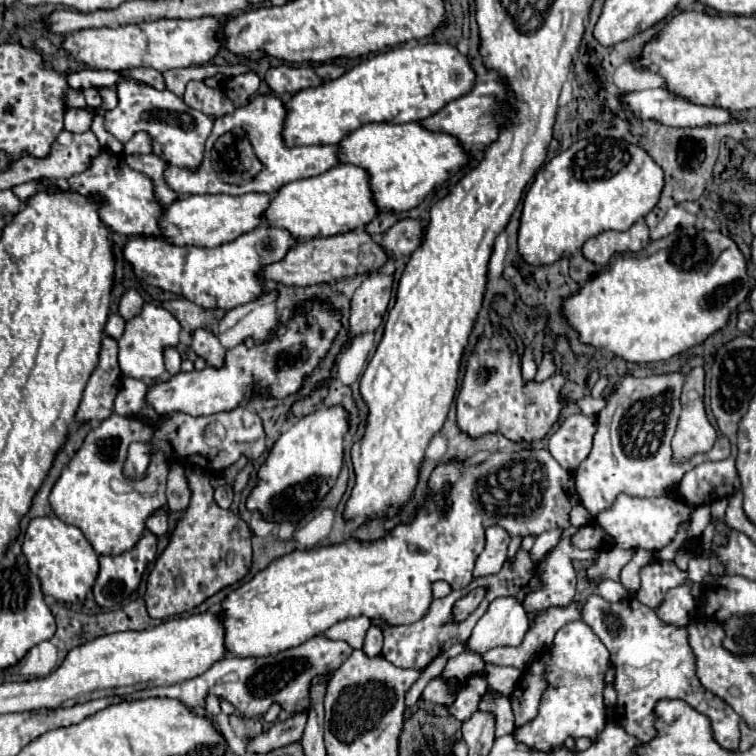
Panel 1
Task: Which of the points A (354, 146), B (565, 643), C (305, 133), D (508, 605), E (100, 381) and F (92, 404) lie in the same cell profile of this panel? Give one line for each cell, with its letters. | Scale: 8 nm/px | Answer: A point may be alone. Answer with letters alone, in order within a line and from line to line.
A
B
C
D
E F

